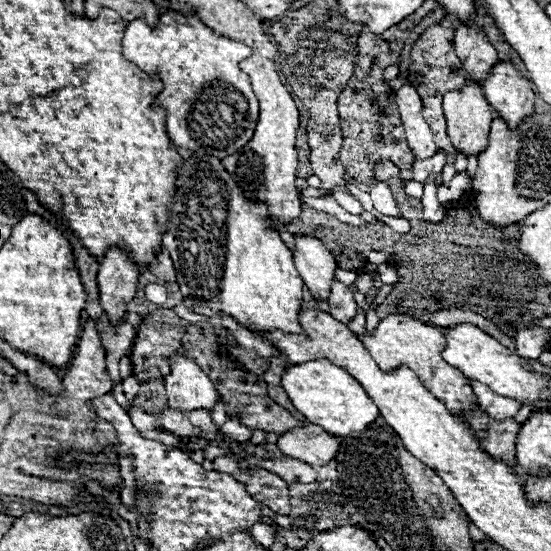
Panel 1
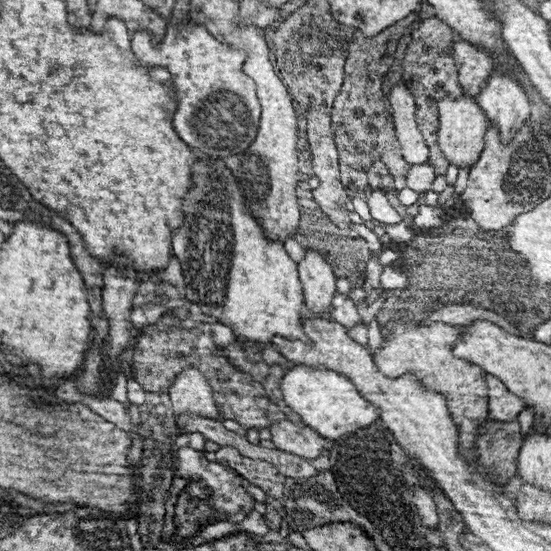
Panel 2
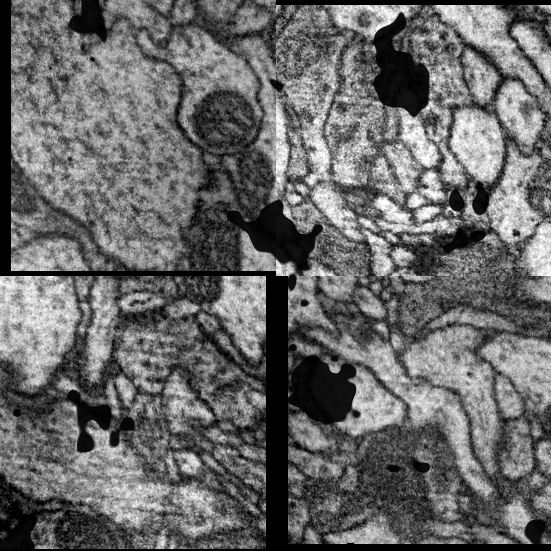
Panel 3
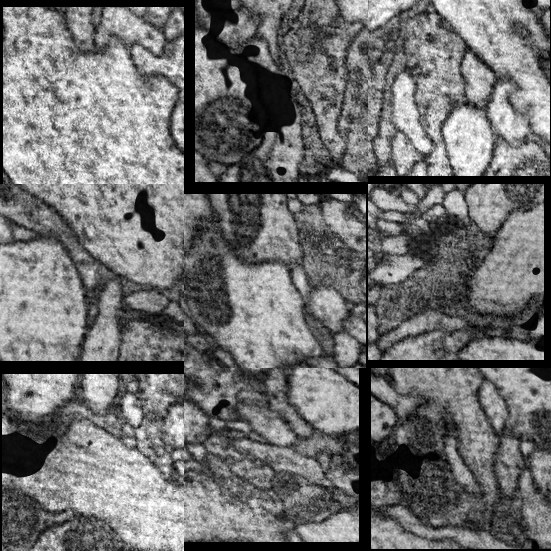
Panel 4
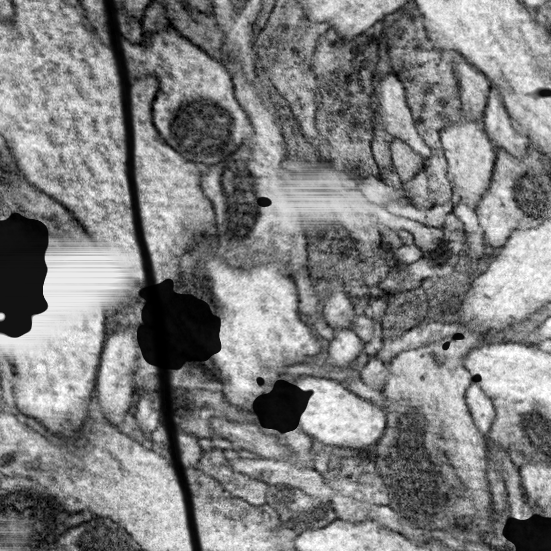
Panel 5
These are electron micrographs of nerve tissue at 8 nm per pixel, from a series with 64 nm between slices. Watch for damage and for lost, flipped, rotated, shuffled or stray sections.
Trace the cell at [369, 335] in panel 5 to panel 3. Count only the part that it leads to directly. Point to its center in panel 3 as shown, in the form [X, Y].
[373, 306]

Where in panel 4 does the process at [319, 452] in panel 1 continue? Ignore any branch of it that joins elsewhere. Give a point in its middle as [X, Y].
[268, 425]

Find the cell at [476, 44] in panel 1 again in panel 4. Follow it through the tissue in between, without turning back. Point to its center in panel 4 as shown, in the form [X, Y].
[480, 80]

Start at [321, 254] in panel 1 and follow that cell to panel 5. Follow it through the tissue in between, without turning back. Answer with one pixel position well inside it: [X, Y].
[339, 313]

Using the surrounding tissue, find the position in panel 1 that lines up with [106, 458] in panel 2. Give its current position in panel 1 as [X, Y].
[103, 461]

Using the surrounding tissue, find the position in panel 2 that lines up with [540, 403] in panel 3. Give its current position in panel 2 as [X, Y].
[532, 407]

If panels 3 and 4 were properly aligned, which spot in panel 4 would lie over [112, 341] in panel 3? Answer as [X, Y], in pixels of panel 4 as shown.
[118, 342]

